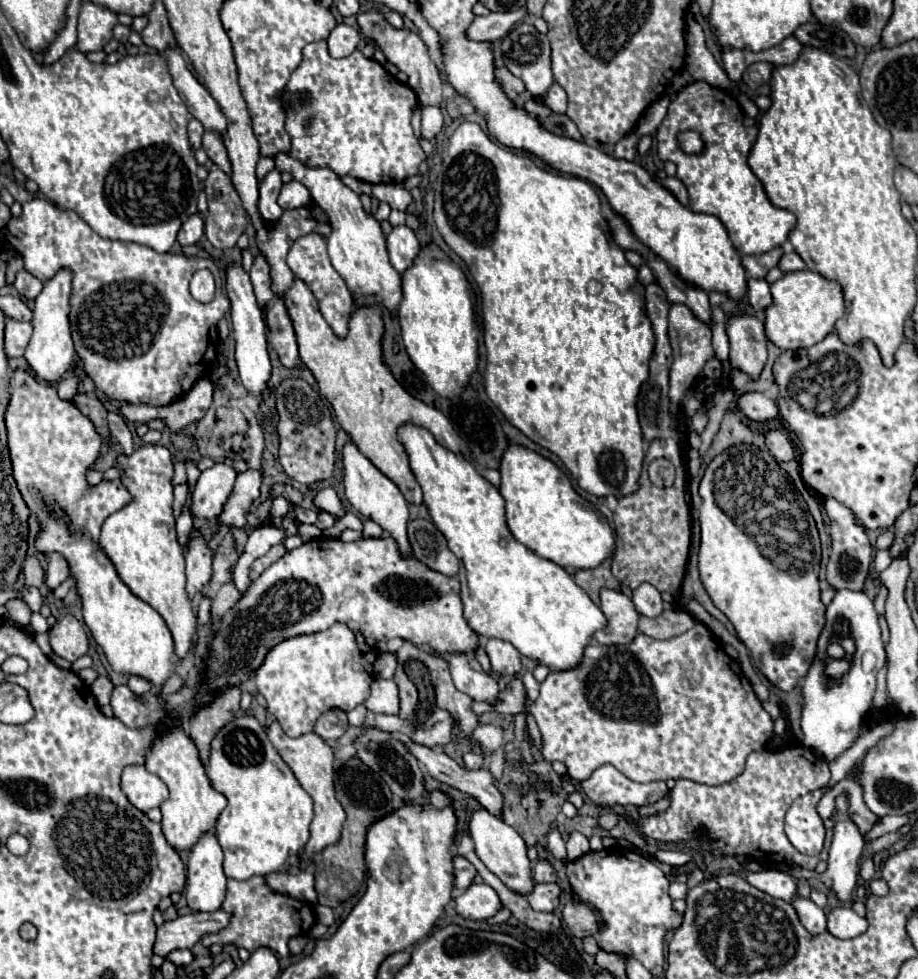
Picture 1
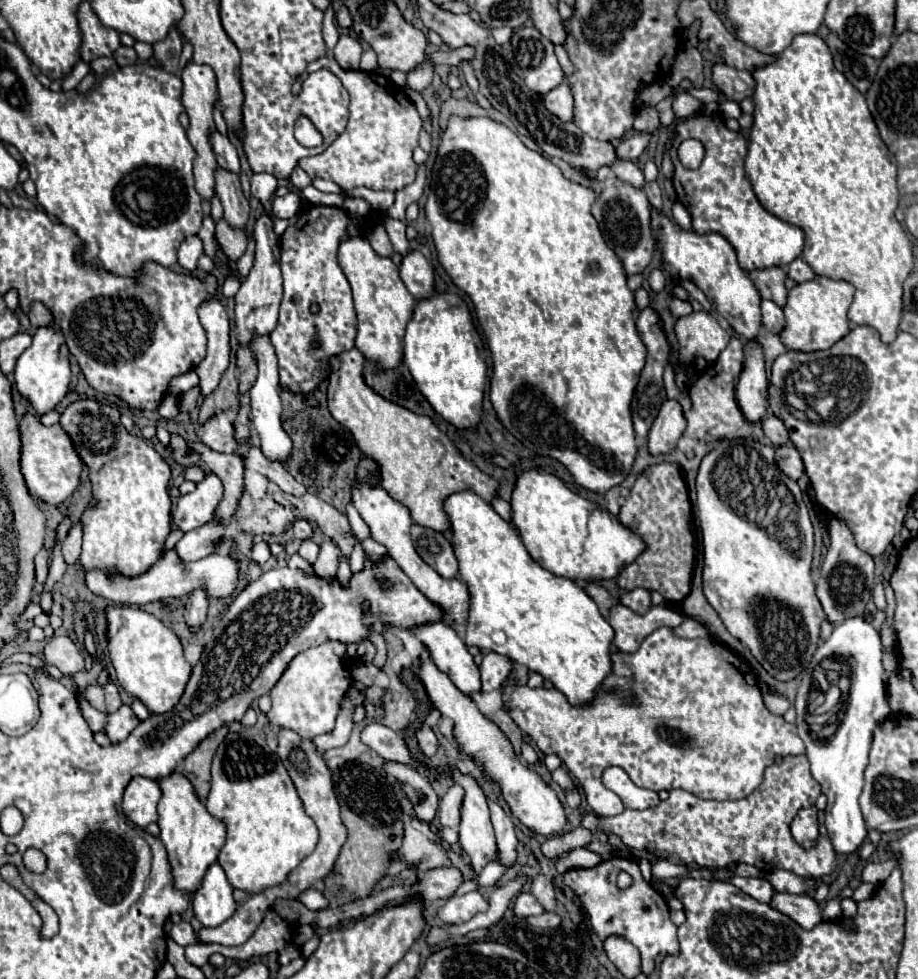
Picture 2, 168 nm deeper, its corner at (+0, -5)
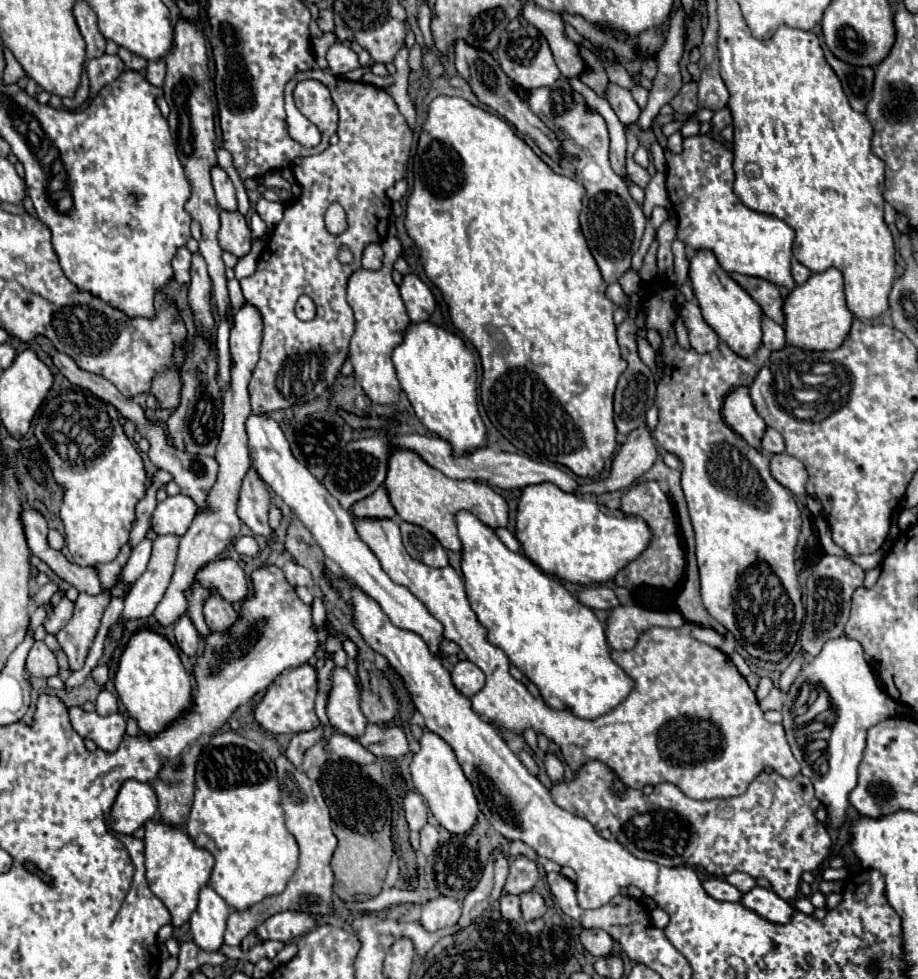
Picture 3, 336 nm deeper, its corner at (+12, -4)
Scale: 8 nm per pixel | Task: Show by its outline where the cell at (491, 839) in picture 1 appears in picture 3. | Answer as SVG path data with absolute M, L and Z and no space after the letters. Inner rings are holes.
M424 730L420 736L420 750L414 754L410 762L410 776L414 782L416 792L420 792L432 810L434 818L448 830L448 832L468 832L478 818L478 800L474 796L474 788L464 776L454 750L446 744L438 734Z

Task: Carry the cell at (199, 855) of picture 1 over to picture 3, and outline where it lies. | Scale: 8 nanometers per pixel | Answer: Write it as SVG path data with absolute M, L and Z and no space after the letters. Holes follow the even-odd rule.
M210 886L202 888L198 908L190 918L190 930L200 950L218 952L222 948L228 916L228 904Z

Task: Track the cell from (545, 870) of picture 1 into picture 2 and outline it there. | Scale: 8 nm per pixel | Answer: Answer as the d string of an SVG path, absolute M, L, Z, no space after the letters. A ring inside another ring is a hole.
M544 875L532 877L532 895L542 903L546 911L556 911L556 895L554 895L554 885L550 879Z

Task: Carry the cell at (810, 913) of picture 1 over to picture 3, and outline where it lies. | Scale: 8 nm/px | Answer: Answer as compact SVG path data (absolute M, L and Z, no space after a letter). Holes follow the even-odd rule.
M754 886L750 892L746 892L740 904L756 912L764 920L776 922L776 924L788 924L792 916L792 906L786 900L780 900L780 896L776 896L772 890L766 890L760 886Z

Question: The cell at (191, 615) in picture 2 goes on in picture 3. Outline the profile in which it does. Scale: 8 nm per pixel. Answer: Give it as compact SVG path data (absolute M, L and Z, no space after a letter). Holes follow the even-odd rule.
M182 616L182 618L176 622L174 634L176 634L178 648L180 648L186 656L196 656L196 652L198 652L198 632L196 632L196 628L194 628L194 624L190 622L188 616Z

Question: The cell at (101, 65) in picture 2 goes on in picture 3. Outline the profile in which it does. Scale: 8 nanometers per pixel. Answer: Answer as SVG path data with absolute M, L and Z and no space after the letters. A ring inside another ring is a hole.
M84 74L78 92L76 92L72 98L64 98L62 104L64 104L64 108L68 108L68 110L78 110L86 100L88 100L88 76Z

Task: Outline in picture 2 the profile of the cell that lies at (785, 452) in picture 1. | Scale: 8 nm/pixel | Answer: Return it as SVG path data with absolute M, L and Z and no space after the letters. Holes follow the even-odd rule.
M792 445L776 447L776 465L794 481L798 481L804 473L804 463L800 453Z

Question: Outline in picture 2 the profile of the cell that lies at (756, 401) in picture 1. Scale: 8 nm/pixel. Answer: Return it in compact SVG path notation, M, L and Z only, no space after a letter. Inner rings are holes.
M766 415L764 419L762 419L762 431L764 431L764 435L766 435L766 439L774 445L774 447L778 447L778 445L784 445L784 443L788 443L790 439L788 439L788 431L786 431L786 427L784 427L784 423L776 417L776 415Z

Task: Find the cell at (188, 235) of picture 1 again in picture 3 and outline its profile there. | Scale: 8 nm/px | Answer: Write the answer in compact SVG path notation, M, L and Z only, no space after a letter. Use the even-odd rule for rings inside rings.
M180 248L172 260L172 266L174 266L174 278L176 282L180 284L190 284L190 258L192 254L188 252L188 248Z

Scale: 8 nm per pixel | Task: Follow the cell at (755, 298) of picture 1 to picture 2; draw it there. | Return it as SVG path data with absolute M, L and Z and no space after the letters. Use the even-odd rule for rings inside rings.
M762 299L760 303L762 309L762 323L772 331L772 333L780 333L782 325L784 325L784 315L782 315L782 307L778 307L774 301Z

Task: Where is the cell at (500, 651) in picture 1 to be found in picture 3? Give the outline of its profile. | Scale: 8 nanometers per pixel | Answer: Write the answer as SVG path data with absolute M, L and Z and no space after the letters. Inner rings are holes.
M464 660L454 666L452 682L460 694L472 698L484 686L484 672L480 672L480 668L476 668L472 662Z

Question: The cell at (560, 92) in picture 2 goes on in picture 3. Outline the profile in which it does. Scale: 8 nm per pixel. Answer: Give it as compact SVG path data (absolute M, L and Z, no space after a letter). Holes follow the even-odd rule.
M560 78L554 86L532 90L528 106L558 136L558 152L576 168L576 176L586 188L580 210L582 234L588 242L588 248L592 248L590 252L602 272L604 282L612 284L630 268L630 260L638 250L646 228L646 218L642 214L642 208L638 208L638 204L630 196L624 180L610 166L608 128L604 126L604 118L588 110L586 100L576 94L564 78Z

